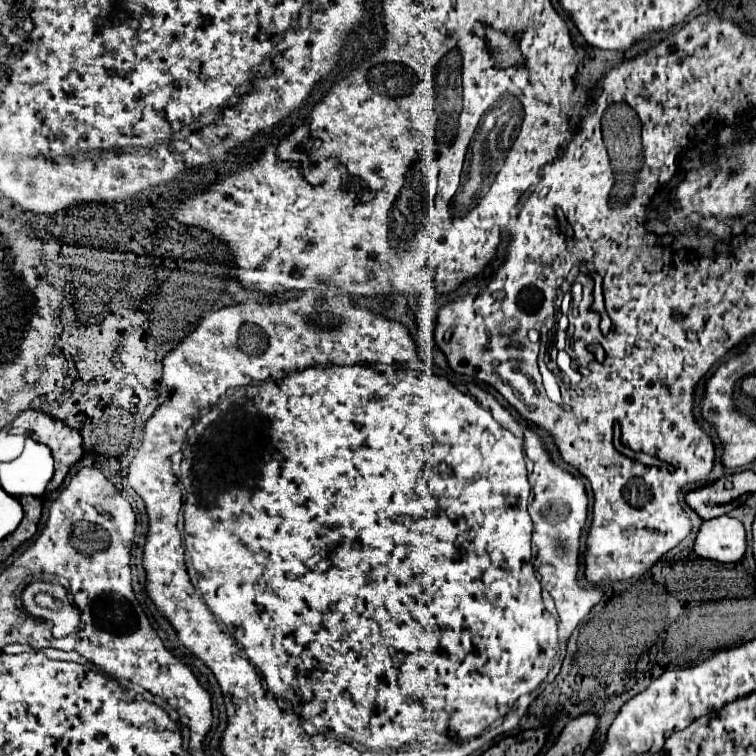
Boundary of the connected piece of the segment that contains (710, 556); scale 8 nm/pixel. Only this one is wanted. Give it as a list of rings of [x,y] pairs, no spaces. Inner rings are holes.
[[[730,516],[704,520],[692,550],[706,560],[738,562],[746,552],[746,530],[740,520]]]

